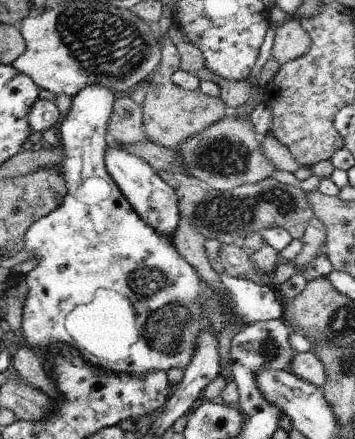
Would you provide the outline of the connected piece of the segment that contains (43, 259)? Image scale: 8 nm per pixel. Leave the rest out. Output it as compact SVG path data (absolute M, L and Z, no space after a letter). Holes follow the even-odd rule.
M96 83L82 87L76 95L71 97L69 110L60 120L60 137L58 137L58 145L62 146L62 153L64 153L64 155L62 155L64 161L58 166L58 171L60 171L62 177L64 177L64 183L66 183L67 189L66 195L64 195L62 203L60 203L54 211L51 211L48 215L45 215L38 219L38 221L32 223L24 234L24 249L32 253L31 259L36 261L36 265L24 275L26 297L22 305L21 326L19 329L22 331L24 341L36 351L35 354L37 355L37 358L39 361L42 361L41 367L47 376L48 373L50 373L50 363L46 361L46 353L52 351L54 343L66 343L66 345L74 347L74 349L82 355L84 362L88 363L88 365L94 365L94 367L102 367L104 371L126 373L126 375L146 375L148 371L162 370L165 372L168 371L168 369L172 369L172 367L184 369L184 367L188 365L192 353L194 353L194 343L196 342L198 333L200 333L202 329L204 329L204 331L208 329L208 331L212 331L214 335L216 335L216 333L219 334L220 331L222 331L222 327L226 327L226 317L230 317L230 321L234 321L234 323L248 325L252 322L278 320L281 319L283 315L283 306L279 299L279 295L271 286L261 286L248 279L233 278L226 272L223 275L218 276L220 285L222 285L222 289L224 289L224 301L226 301L226 305L222 305L222 301L216 299L216 291L214 291L210 285L206 285L206 282L198 275L198 272L193 267L190 267L190 265L178 255L170 237L164 237L164 235L156 233L150 225L146 225L146 223L134 213L130 204L124 199L124 196L120 193L120 190L108 175L103 161L107 142L106 125L112 111L114 98L114 93L112 93L110 89L106 89L106 87L102 87L102 85L96 85ZM76 307L86 307L86 309L84 309L86 313L82 313L82 315L88 315L88 319L90 319L90 325L88 325L88 347L78 347L78 345L76 345L76 339L70 337L66 331L64 319L66 319L66 315L73 309L76 309Z

